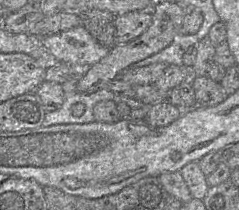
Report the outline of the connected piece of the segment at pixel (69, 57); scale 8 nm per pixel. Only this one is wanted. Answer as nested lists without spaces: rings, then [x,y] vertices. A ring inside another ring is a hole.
[[[82,26],[40,38],[40,44],[57,62],[93,65],[102,59],[109,48],[100,44]]]

